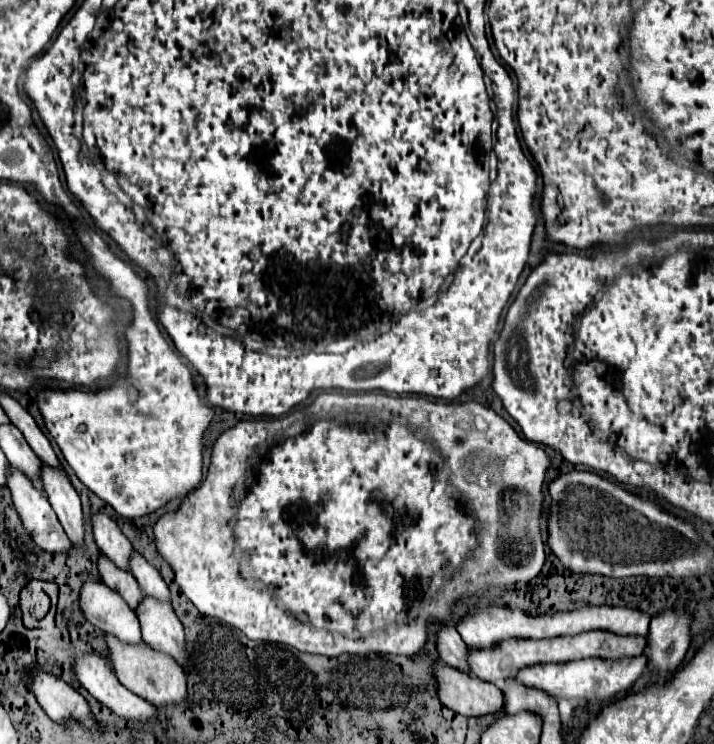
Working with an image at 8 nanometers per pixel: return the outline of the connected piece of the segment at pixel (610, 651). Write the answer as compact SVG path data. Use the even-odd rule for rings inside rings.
M581 632L577 636L555 636L553 640L505 640L505 644L497 644L497 648L485 648L477 652L477 648L469 648L469 670L493 684L501 684L503 680L515 676L523 666L539 664L539 662L569 662L581 658L623 658L623 656L639 656L645 650L645 636L617 636L613 632Z

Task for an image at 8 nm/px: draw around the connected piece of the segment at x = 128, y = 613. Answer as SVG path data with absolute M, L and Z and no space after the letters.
M85 582L79 592L79 608L83 616L95 626L129 644L141 642L139 620L135 612L103 582Z

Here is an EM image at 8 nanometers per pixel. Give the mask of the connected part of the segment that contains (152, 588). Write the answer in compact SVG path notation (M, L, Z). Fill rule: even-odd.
M133 552L133 560L129 560L129 562L131 562L129 572L135 576L141 590L147 596L153 596L153 598L159 598L159 600L169 600L171 598L169 588L167 588L165 580L161 578L161 574L139 552Z

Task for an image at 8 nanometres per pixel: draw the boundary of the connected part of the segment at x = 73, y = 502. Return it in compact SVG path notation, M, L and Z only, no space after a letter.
M41 462L41 468L43 490L47 494L49 504L57 512L63 530L75 546L83 544L83 514L79 494L75 492L63 470L57 472L57 468L49 468L49 464L45 462Z

